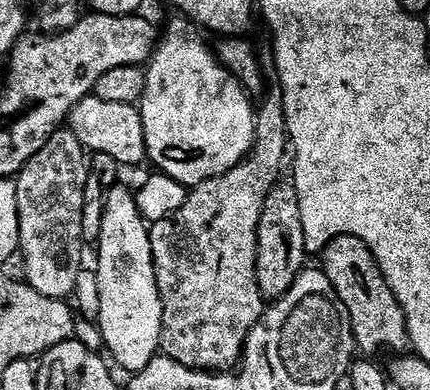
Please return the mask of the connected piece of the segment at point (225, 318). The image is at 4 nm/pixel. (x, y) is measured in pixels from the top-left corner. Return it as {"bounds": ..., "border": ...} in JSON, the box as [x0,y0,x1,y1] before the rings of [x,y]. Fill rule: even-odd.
{"bounds":[150,89,288,373],"border":[[[274,89],[268,95],[261,100],[262,108],[259,106],[256,111],[254,147],[250,154],[228,173],[215,179],[205,179],[187,194],[184,206],[150,227],[156,281],[162,298],[161,350],[180,365],[199,371],[218,373],[233,368],[241,360],[246,349],[246,338],[258,324],[264,310],[262,290],[258,284],[258,226],[264,201],[279,182],[282,162],[288,159],[282,93]]]}

